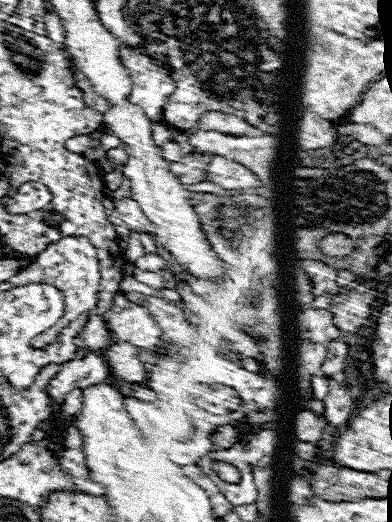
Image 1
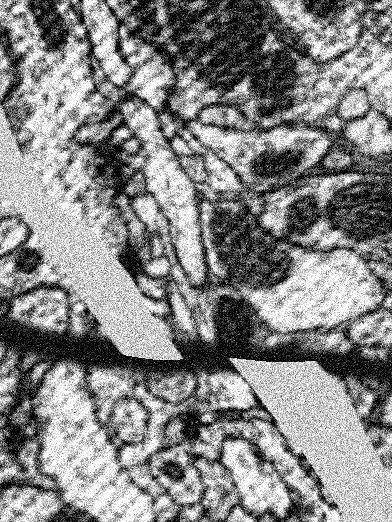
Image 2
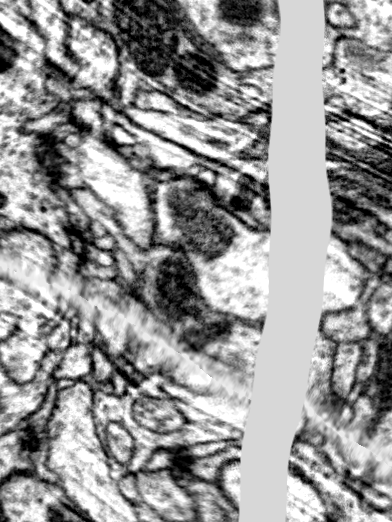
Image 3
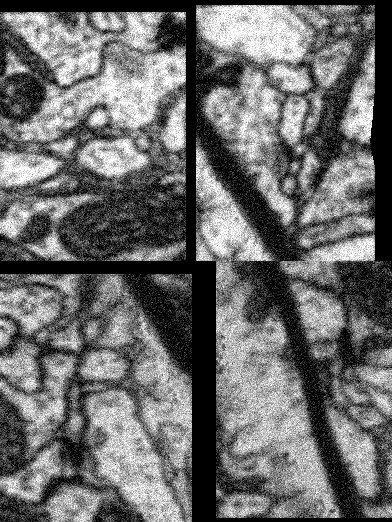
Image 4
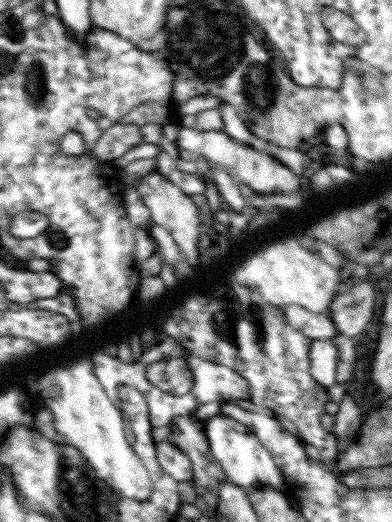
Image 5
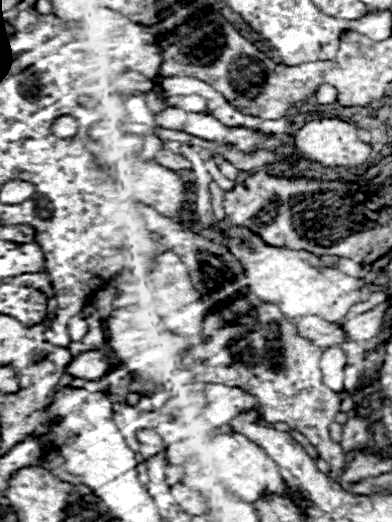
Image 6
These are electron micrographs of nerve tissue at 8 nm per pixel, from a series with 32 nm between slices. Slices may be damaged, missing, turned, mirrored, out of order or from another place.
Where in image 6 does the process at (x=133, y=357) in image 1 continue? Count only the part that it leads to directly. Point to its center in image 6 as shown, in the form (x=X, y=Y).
(x=119, y=381)

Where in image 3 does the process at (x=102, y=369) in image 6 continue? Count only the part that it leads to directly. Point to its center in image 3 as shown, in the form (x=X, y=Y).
(x=76, y=361)

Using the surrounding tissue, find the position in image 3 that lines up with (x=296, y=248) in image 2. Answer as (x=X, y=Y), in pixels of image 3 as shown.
(x=241, y=221)

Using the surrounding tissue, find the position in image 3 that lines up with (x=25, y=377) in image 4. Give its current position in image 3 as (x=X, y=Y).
(x=21, y=370)

